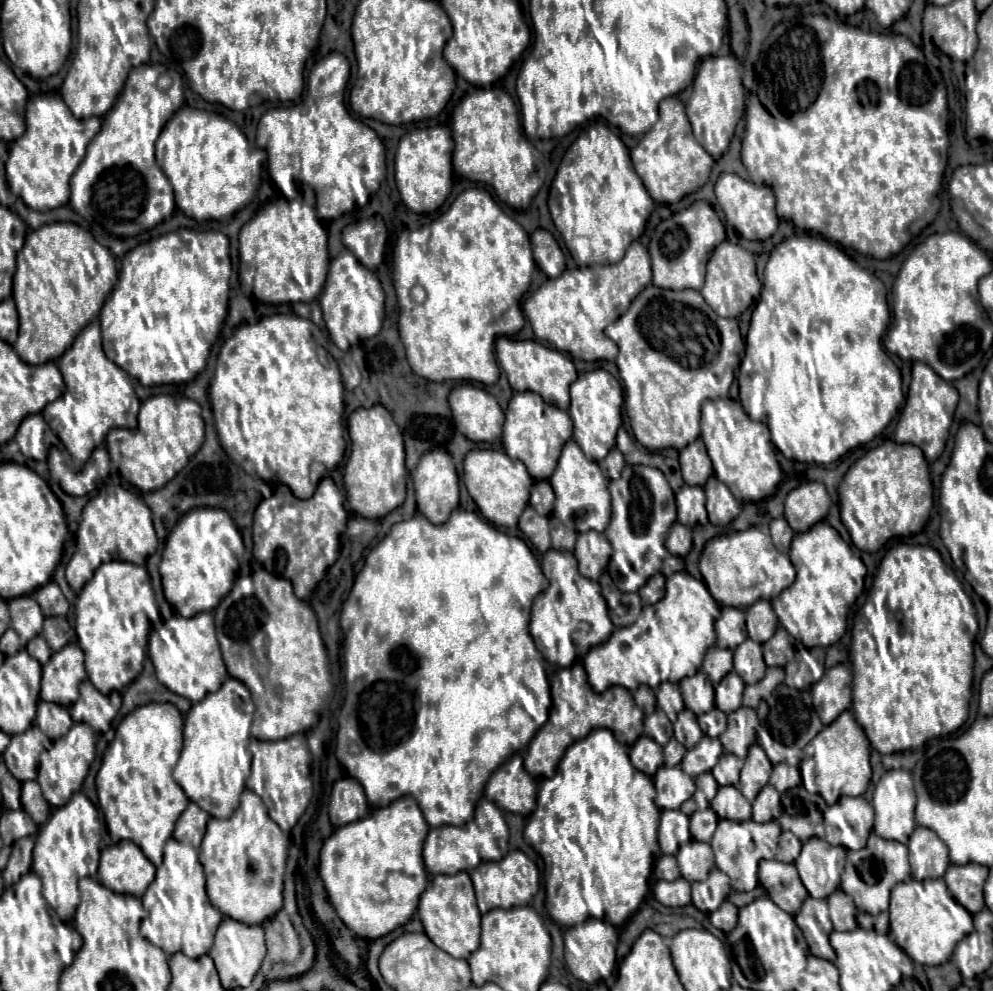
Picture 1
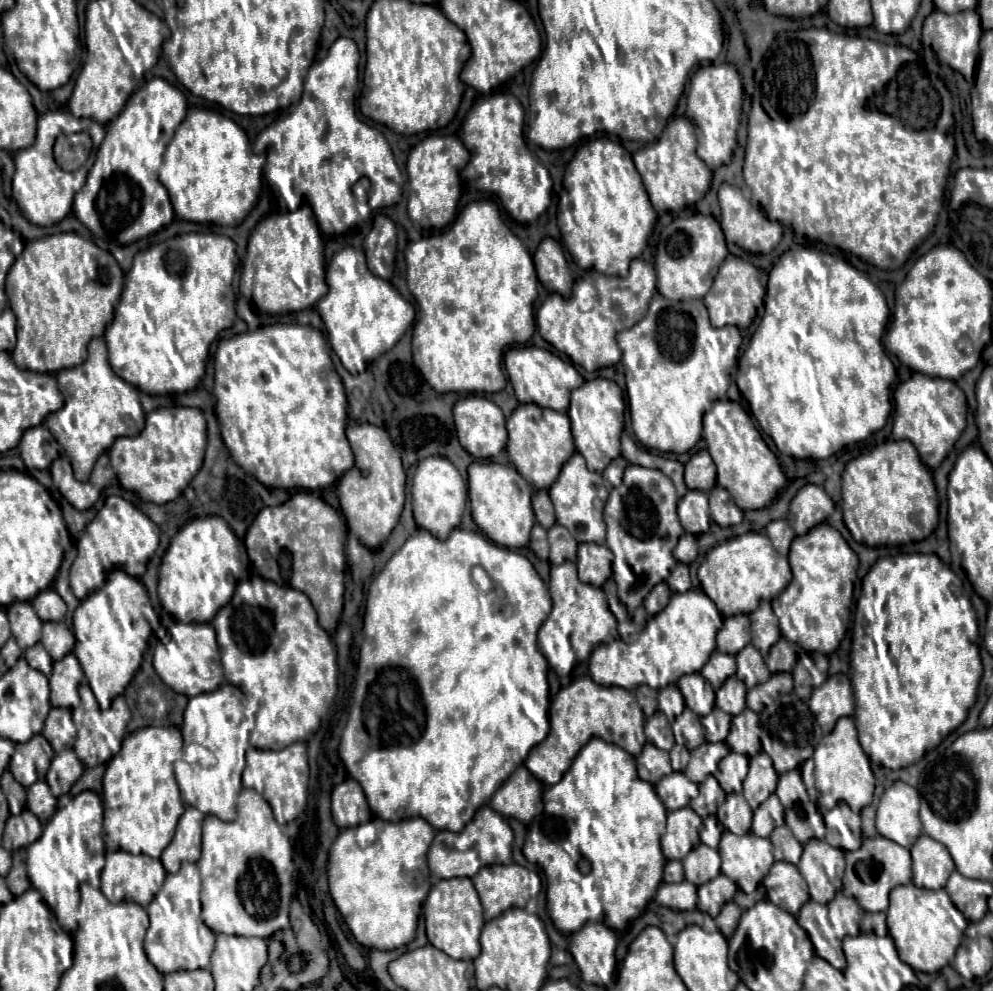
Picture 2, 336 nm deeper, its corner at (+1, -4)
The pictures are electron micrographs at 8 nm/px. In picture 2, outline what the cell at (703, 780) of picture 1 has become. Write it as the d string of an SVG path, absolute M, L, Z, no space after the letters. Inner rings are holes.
M709 776L709 780L699 784L699 794L703 794L707 798L709 814L715 814L721 800L725 800L725 792L723 792L723 788L717 784L717 780L713 776Z

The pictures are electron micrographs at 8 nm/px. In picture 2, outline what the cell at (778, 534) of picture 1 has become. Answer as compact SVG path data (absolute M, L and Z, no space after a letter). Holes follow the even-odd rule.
M773 520L773 522L767 524L767 536L771 538L773 548L777 548L777 552L781 556L787 556L791 540L795 538L793 528L785 520Z

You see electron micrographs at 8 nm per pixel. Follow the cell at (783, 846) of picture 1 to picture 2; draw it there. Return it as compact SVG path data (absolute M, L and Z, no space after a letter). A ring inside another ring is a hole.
M787 826L775 828L773 834L769 836L769 840L773 844L775 860L785 860L785 862L791 862L791 864L799 862L803 846L797 842L797 838L793 836L793 832Z

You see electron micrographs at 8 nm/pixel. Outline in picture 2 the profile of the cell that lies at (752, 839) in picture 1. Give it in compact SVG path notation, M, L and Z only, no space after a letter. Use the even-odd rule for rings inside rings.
M725 830L719 844L719 856L721 872L747 894L757 888L775 862L771 842L751 832L737 836Z

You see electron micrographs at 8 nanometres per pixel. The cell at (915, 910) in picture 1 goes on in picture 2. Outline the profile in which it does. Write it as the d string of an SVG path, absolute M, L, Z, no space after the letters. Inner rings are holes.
M907 884L893 888L889 894L887 928L905 964L909 964L915 972L933 974L953 962L957 946L961 944L961 936L967 928L967 920L953 906L945 890L927 890Z

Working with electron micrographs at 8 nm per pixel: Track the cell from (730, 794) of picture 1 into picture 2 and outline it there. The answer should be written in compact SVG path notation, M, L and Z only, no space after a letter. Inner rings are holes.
M729 794L717 810L721 824L733 834L747 834L751 828L751 816L753 810L749 808L743 794Z

